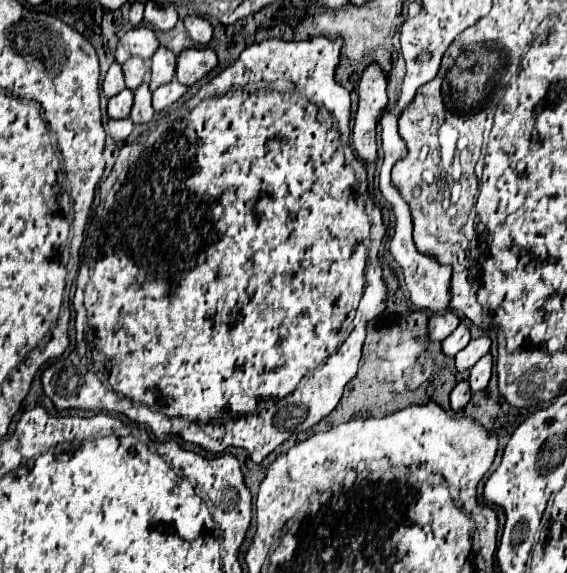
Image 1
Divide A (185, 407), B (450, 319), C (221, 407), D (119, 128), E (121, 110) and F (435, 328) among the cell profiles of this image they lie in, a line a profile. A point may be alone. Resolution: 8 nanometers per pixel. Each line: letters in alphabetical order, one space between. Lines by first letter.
A C
B F
D
E

